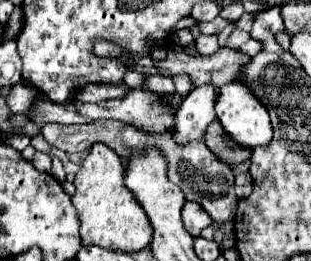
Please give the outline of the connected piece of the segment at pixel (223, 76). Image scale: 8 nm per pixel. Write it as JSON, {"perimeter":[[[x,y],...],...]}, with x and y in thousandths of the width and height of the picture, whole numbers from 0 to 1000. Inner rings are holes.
{"perimeter":[[[550,180],[537,203],[537,226],[524,234],[492,234],[486,218],[447,218],[447,272],[460,280],[524,280],[524,287],[582,287],[601,280],[614,295],[614,310],[627,326],[653,326],[653,318],[678,318],[691,333],[717,333],[730,318],[743,318],[775,272],[781,257],[807,234],[801,211],[775,203],[768,188],[736,188],[736,180],[711,180],[698,203],[685,211],[601,211],[588,195],[588,180]]]}

